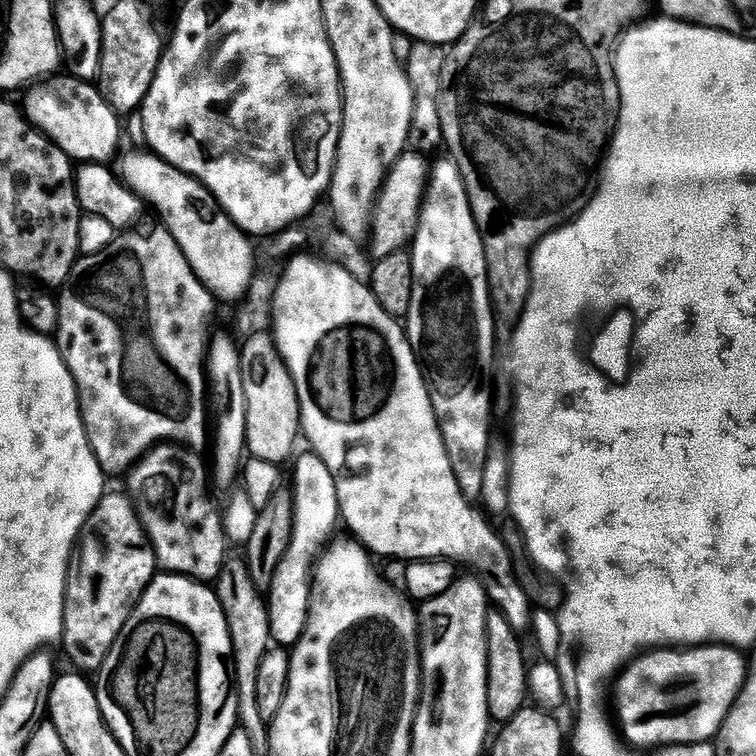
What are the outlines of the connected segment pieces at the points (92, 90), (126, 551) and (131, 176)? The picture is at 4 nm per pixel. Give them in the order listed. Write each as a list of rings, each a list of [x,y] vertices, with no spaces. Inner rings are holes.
[[[57,74],[31,85],[23,96],[22,111],[30,123],[42,135],[49,136],[73,161],[103,164],[121,151],[121,117],[108,105],[95,83],[77,80],[71,74]]]
[[[109,491],[88,515],[78,555],[68,570],[62,645],[77,669],[92,674],[107,665],[104,663],[116,639],[118,644],[140,595],[157,572],[156,552],[144,532],[132,497],[123,491]]]
[[[148,150],[125,151],[116,172],[125,185],[162,218],[161,225],[178,242],[200,281],[217,299],[243,299],[256,274],[255,249],[243,229],[237,227],[204,184],[170,166]],[[251,243],[251,244],[250,244]]]

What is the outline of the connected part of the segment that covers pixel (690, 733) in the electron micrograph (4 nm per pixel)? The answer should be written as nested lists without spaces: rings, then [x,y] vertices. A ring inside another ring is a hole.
[[[710,644],[707,646],[688,646],[683,650],[673,650],[671,647],[659,650],[648,650],[640,658],[640,676],[644,676],[644,684],[664,684],[671,681],[671,693],[673,701],[668,712],[652,712],[652,724],[644,728],[644,720],[628,720],[628,725],[622,728],[627,743],[652,744],[651,746],[663,746],[666,744],[697,744],[703,740],[711,741],[719,733],[728,716],[728,711],[736,704],[740,697],[740,691],[744,688],[744,681],[748,679],[749,665],[739,651],[731,646],[723,644]]]

